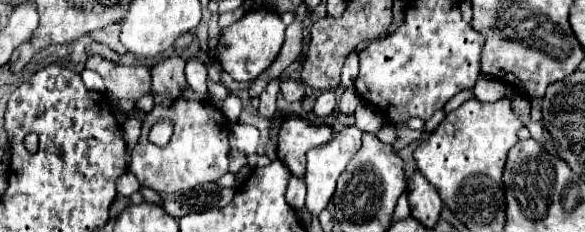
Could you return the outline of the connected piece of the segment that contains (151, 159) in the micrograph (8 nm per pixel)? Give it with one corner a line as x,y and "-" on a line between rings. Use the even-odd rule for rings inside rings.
180,96
170,106
156,104
142,120
142,136
138,146
132,150
130,170
136,174
142,186
166,194
184,192
204,182
216,182
222,174
228,172
228,154
230,154
228,132
230,132
230,122
222,114
222,110
218,110
210,102
200,102
-
164,116
174,120
174,134
170,142
164,148
160,148
148,140
148,132
154,120

